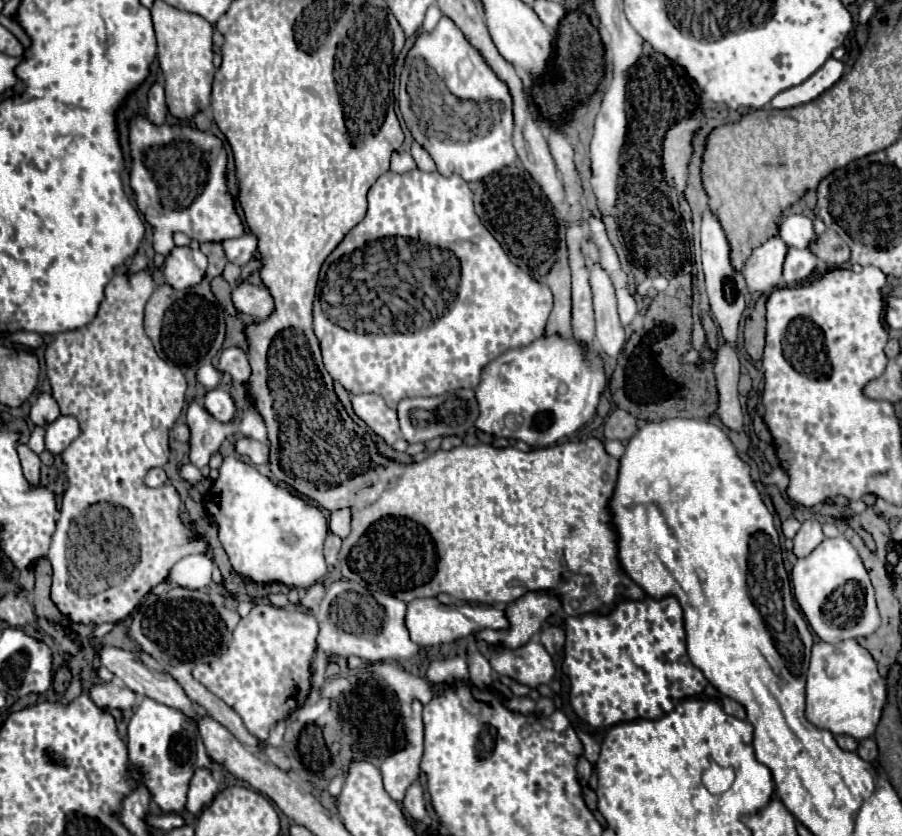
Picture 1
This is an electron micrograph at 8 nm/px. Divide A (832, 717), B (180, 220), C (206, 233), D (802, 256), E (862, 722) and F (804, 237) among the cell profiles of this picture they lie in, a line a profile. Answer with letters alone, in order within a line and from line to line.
A E
B C
D
F

